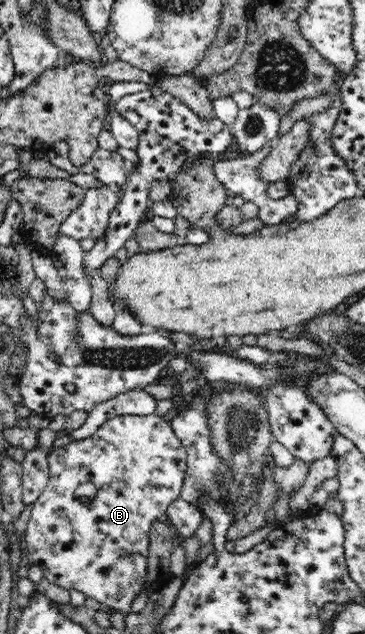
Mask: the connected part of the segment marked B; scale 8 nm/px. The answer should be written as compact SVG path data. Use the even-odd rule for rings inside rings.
M123 414L115 418L110 418L95 434L89 438L82 438L81 440L71 440L69 444L63 445L62 448L52 448L48 453L49 463L49 480L39 495L39 498L33 503L33 509L30 519L27 523L27 528L23 534L24 550L29 560L39 566L43 572L44 577L54 585L63 587L64 589L75 589L82 592L87 597L95 599L98 603L107 606L107 610L123 614L127 616L131 613L131 606L133 600L143 592L146 586L146 576L148 570L148 548L149 548L149 533L152 529L152 522L157 519L163 520L166 517L166 510L173 500L180 498L181 489L185 480L187 470L187 453L179 437L173 432L170 421L165 421L164 417L158 415L147 414L145 416L137 416L135 414ZM81 484L93 484L97 488L95 496L89 502L81 502L75 496L75 490Z

